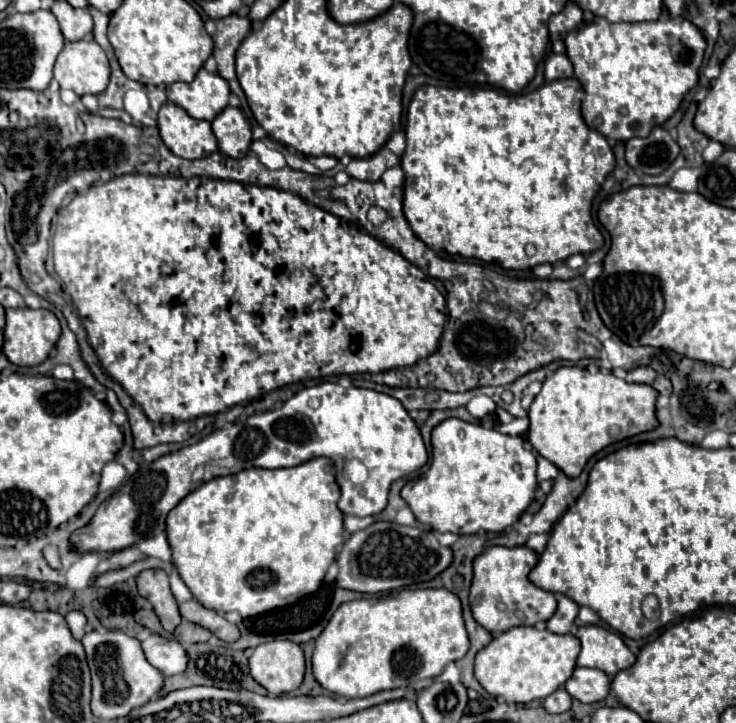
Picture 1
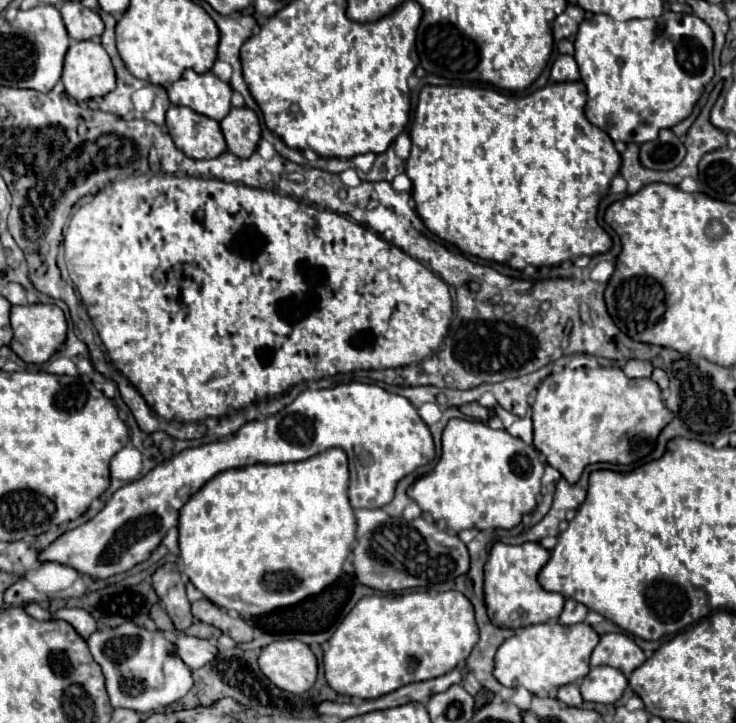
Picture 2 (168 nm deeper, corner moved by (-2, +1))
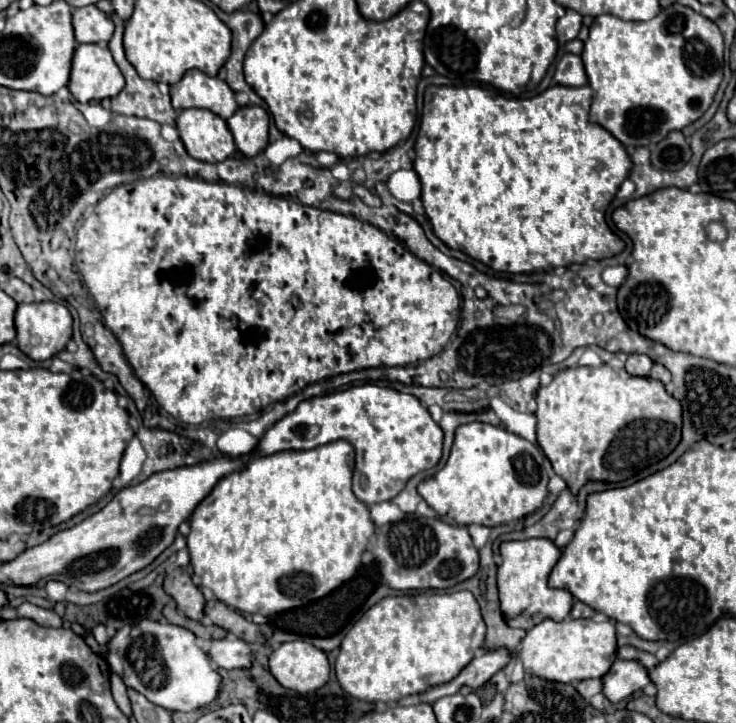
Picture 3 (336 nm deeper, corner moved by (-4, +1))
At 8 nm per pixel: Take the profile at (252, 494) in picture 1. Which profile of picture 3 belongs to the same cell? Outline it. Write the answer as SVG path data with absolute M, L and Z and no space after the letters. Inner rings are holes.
M333 441L327 445L319 445L315 449L307 451L279 451L273 455L257 455L251 457L243 467L235 469L233 473L219 479L215 489L197 505L197 509L191 515L191 533L187 537L187 547L191 551L191 567L193 573L201 577L201 585L209 587L219 601L223 601L227 607L237 609L241 613L263 613L263 615L275 615L281 611L289 611L301 605L307 605L309 601L321 599L333 589L337 589L341 583L349 581L361 567L361 555L367 549L369 539L375 535L375 525L369 515L369 507L359 501L351 491L351 477L353 467L347 461L353 461L355 451L349 441Z

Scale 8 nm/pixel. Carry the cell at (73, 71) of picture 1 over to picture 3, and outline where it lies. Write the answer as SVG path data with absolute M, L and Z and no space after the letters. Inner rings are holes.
M77 45L67 87L79 103L89 103L115 97L125 79L105 45Z

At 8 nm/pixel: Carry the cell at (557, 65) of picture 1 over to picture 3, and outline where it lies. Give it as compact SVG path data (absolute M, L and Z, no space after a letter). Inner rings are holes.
M563 55L561 61L557 63L557 71L555 71L555 81L559 85L571 85L571 87L579 87L579 85L587 85L587 75L585 75L585 67L579 55Z

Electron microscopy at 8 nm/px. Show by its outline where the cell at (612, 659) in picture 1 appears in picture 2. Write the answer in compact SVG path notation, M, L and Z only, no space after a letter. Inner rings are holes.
M605 633L601 635L597 647L591 653L591 665L609 665L629 675L645 661L643 651L635 641L623 633Z

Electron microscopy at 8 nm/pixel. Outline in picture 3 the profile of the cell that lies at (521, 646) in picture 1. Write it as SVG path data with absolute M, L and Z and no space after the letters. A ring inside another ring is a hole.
M545 619L527 631L519 649L519 657L523 659L523 667L527 671L531 671L537 677L559 683L603 677L613 665L615 655L617 655L615 625L611 621L597 623L593 619L577 619L577 621L573 619L561 623Z

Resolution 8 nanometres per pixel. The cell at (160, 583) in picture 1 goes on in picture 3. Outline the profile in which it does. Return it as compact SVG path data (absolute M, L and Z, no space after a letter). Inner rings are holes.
M175 569L175 571L167 573L163 587L165 587L165 591L175 599L177 609L179 609L181 613L185 613L189 619L201 621L201 619L205 617L205 613L203 613L203 609L205 609L203 593L201 593L199 587L191 581L189 571Z

